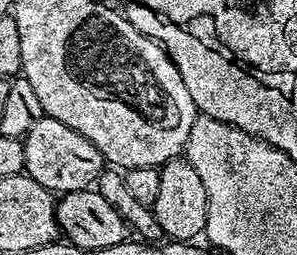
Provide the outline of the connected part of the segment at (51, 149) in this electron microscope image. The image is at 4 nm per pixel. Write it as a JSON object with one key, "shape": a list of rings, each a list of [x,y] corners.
{"shape":[[[43,115],[30,128],[24,142],[24,172],[53,194],[91,189],[105,171],[106,161],[97,148],[93,148],[84,137],[70,126]]]}

